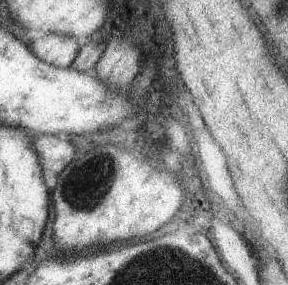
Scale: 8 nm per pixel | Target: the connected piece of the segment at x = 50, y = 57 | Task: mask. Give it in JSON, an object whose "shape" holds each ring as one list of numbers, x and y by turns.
{"shape":[[38,34,29,44,30,51,41,61,54,67,68,67,75,58,79,45,74,38,62,34]]}

